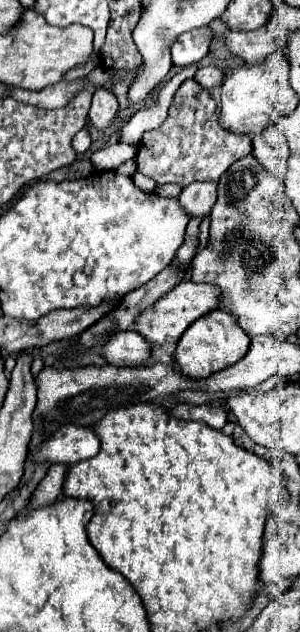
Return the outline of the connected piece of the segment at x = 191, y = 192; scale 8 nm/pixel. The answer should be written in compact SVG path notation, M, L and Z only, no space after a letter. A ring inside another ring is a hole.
M192 183L184 187L184 191L178 197L178 203L182 211L190 217L204 217L210 213L212 205L216 203L216 183Z

